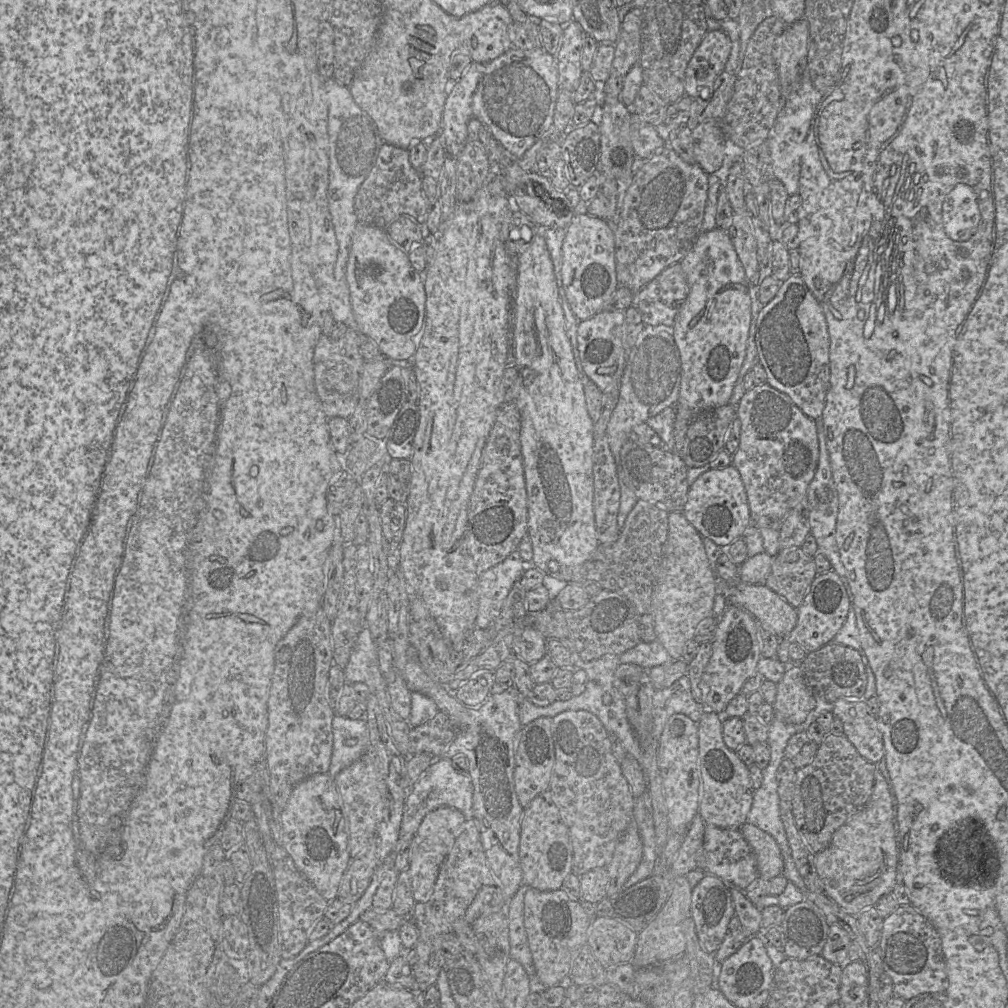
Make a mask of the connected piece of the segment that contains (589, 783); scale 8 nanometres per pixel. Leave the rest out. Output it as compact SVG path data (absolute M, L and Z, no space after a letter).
M564 711L552 718L552 738L555 752L555 765L548 787L529 806L524 808L520 821L520 842L519 842L519 862L523 874L523 885L526 888L537 889L539 891L557 891L562 888L565 879L574 874L580 876L596 868L604 869L611 861L617 842L629 826L633 819L633 806L635 798L625 779L621 767L614 757L611 746L611 734L606 730L601 721L592 713L587 711Z

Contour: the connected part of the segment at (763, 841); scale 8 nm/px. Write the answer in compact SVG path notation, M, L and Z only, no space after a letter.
M744 823L737 829L756 856L760 876L769 881L777 876L781 876L784 862L775 839L749 823Z

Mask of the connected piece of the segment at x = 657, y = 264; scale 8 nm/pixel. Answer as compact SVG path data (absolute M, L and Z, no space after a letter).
M669 146L645 159L645 163L633 174L632 182L624 198L620 218L613 226L619 286L624 286L635 293L670 265L681 263L702 233L708 187L707 173L699 165L684 161Z

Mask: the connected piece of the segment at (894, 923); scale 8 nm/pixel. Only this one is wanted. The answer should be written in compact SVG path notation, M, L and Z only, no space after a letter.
M899 905L884 918L879 944L873 949L877 949L883 970L892 982L893 996L907 1001L922 993L945 993L948 986L948 973L940 935L932 923L913 905Z

